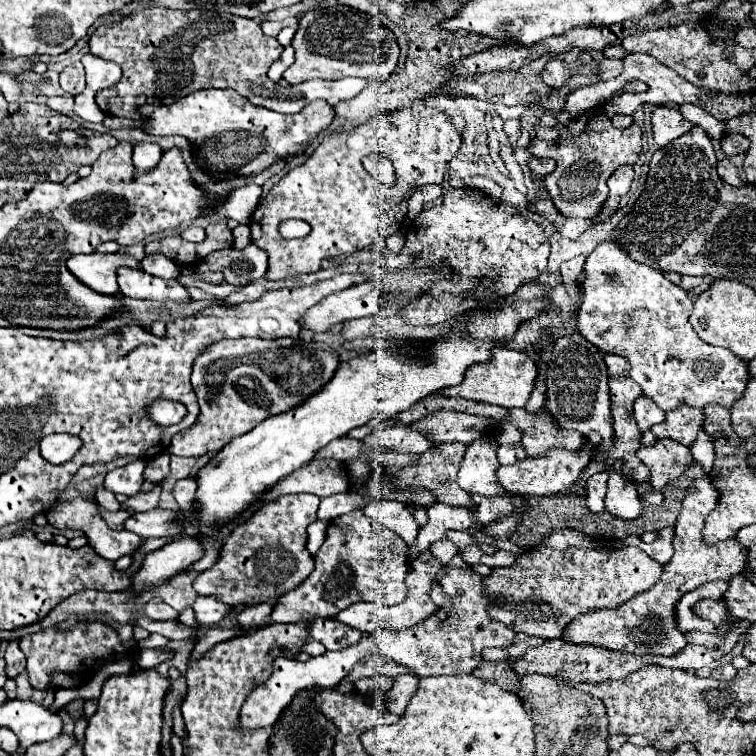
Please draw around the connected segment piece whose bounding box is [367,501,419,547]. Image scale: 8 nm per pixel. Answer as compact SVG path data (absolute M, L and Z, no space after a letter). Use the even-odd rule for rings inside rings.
M373 501L367 507L367 513L375 521L379 521L383 527L395 531L409 547L415 543L419 525L415 523L407 505L397 503L397 501Z

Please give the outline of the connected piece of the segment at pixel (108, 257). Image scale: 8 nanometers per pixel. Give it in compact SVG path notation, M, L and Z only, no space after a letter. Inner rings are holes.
M89 253L89 255L73 255L67 261L69 271L93 291L115 295L119 291L117 269L141 269L141 263L127 253Z

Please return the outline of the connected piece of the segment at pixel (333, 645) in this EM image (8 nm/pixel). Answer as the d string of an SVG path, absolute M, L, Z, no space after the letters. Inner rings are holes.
M313 619L311 637L319 641L327 651L339 651L359 643L361 631L351 631L343 627L343 623L335 623L335 619Z

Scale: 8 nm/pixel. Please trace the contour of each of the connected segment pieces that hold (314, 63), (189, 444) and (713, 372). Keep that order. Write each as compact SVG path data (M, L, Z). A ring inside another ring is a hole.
M335 5L321 11L305 13L299 21L299 29L293 37L295 63L285 71L285 81L297 85L309 79L381 79L395 71L399 59L399 45L395 35L373 15L359 11L359 17L351 17L351 7ZM359 19L359 23L351 23Z
M231 339L231 341L219 341L211 343L211 347L205 347L195 363L191 373L191 385L197 395L201 413L193 427L181 431L181 437L173 437L169 445L171 455L179 457L199 457L221 451L233 437L249 433L259 421L267 419L269 415L277 415L283 411L289 411L303 403L309 395L319 391L331 375L337 369L337 353L327 347L325 343L303 343L301 339Z
M603 241L593 249L585 261L583 275L583 303L577 317L579 333L601 353L625 357L631 365L629 377L641 385L643 395L655 401L655 405L659 405L663 411L673 411L679 405L703 409L709 403L731 409L731 405L743 395L749 381L747 363L735 359L735 355L731 355L727 349L703 343L695 331L691 331L687 317L693 309L693 301L681 287L673 285L657 269L633 261L615 241Z

